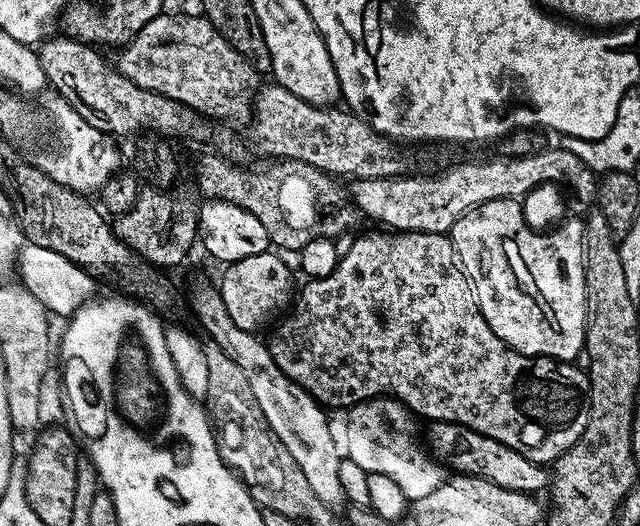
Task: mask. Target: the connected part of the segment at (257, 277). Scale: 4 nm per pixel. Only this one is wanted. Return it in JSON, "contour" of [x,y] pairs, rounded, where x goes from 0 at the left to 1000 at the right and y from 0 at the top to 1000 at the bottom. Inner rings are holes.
{"contour":[[[433,479],[391,485],[384,492],[361,498],[352,511],[347,534],[344,532],[347,568],[356,599],[363,601],[363,610],[377,627],[398,631],[433,589],[442,593],[452,582],[458,551],[453,530],[456,515],[444,506]]]}

